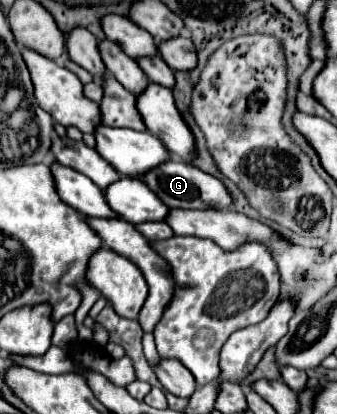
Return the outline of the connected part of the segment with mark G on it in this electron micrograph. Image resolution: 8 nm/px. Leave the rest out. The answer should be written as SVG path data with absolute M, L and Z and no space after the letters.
M167 161L161 163L157 167L153 167L151 171L143 173L137 177L139 181L147 183L147 187L151 187L151 191L155 191L155 195L167 205L167 207L179 207L179 209L221 209L227 211L231 207L231 195L225 189L225 185L209 175L203 173L201 169L183 163L183 161Z

